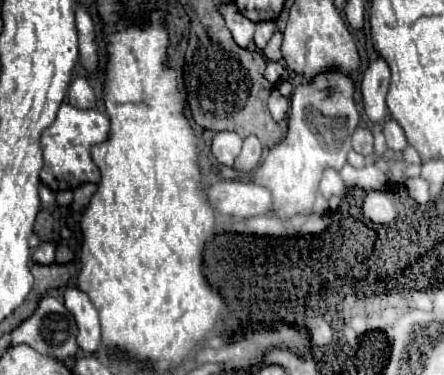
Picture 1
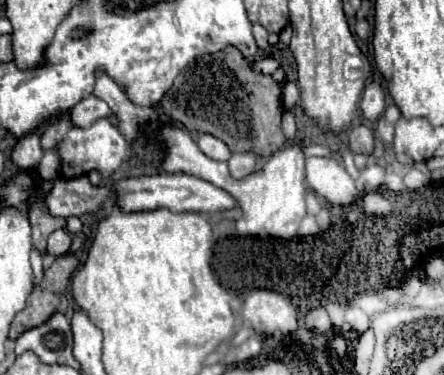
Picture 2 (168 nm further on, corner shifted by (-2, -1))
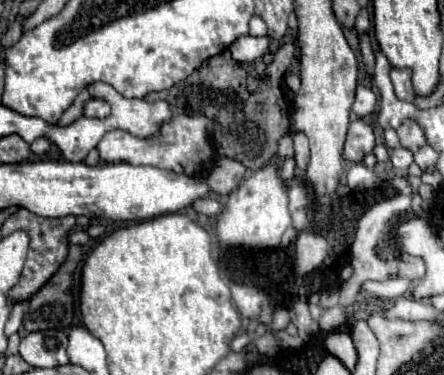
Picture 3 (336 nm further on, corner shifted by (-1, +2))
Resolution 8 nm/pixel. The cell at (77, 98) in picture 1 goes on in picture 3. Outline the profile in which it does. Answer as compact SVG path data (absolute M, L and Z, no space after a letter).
M91 97L91 99L85 103L85 107L83 107L83 115L85 115L85 117L97 117L97 119L107 117L109 111L111 111L109 103L107 103L105 99L99 99L99 97Z

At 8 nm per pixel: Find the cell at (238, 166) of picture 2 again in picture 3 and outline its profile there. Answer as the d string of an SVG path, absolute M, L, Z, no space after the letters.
M221 157L215 163L211 175L207 177L207 183L215 193L227 195L241 183L241 179L245 175L247 175L247 167L243 163L239 163L235 159L229 159L229 157Z

